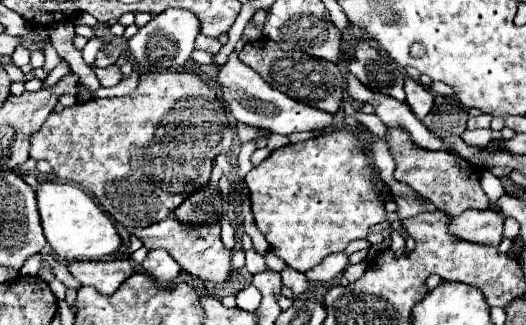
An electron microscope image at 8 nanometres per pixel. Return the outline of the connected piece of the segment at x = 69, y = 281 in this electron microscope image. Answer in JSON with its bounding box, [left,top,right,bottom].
[47,255,81,289]

